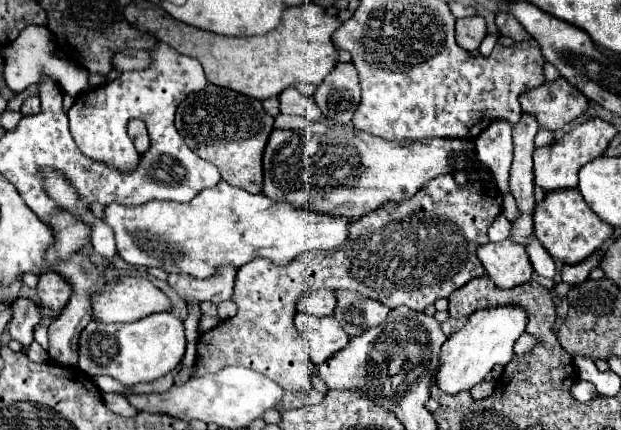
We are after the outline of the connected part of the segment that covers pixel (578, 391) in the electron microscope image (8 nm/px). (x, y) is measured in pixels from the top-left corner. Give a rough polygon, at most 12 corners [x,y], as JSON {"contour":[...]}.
{"contour":[[576,380],[570,394],[576,402],[590,402],[596,396],[592,382]]}

